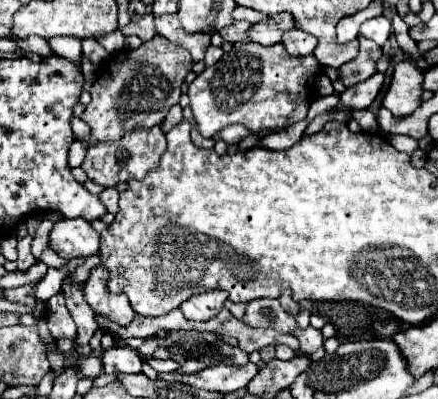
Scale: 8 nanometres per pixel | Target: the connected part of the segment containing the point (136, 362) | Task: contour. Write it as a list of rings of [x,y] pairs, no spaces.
[[[114,346],[102,354],[102,366],[106,374],[112,372],[142,372],[142,358],[136,350],[126,346]]]

